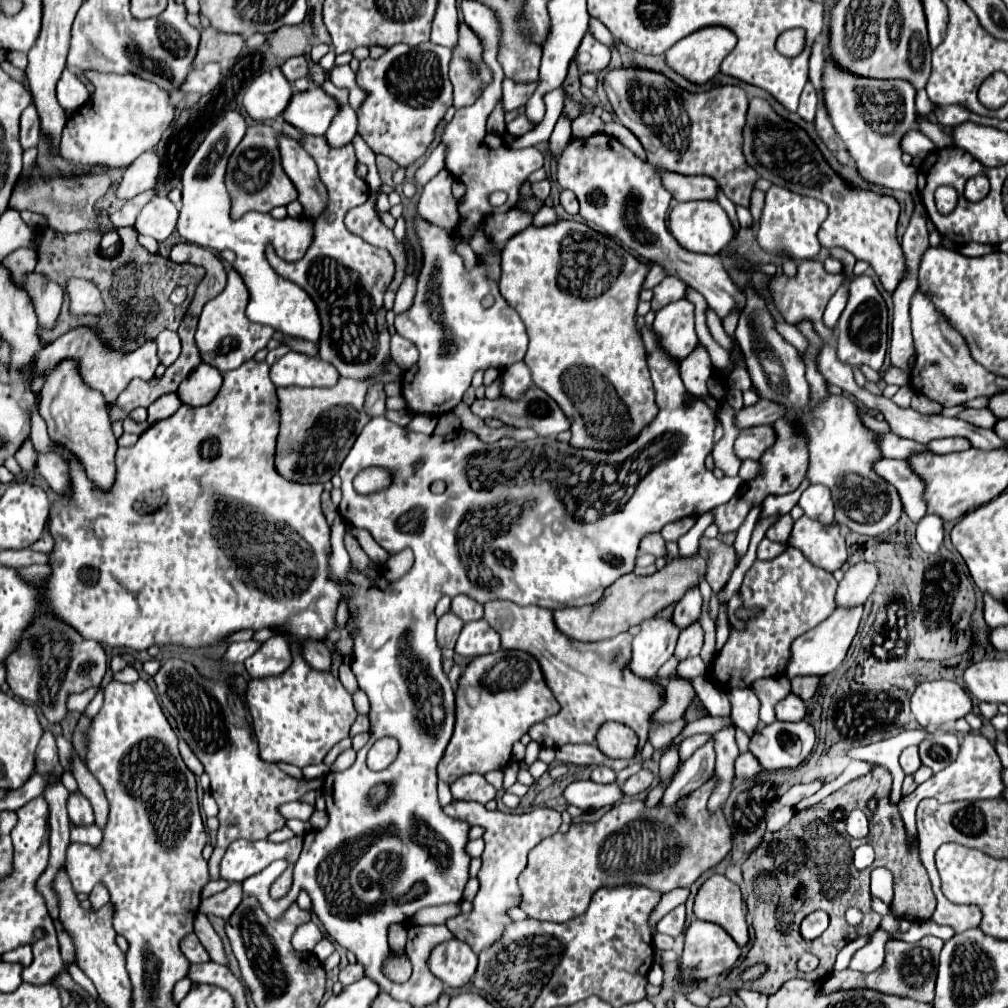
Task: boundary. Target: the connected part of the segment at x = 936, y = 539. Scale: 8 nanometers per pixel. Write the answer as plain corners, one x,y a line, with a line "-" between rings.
924,516
922,522
916,526
916,540
920,544
920,548
928,554
938,552
938,548
942,546
942,520
938,516

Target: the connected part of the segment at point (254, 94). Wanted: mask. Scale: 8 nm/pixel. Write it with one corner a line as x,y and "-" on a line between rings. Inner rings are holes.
272,68
254,78
252,86
248,86
244,94
244,108
250,118
264,122
274,120
284,112
292,98
292,86
280,72
280,68

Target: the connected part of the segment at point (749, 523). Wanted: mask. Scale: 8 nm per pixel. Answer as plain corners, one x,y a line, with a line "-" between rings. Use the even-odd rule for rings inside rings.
760,506
752,508
752,510
750,510
750,514
748,514
748,518
746,518
746,522
742,524
742,528
740,528
740,530
738,530
738,534
736,534
736,540
734,540
734,550
736,550
738,560
740,560
740,558
746,554
746,550
748,550
750,536
752,536
752,530
754,530
754,526
756,526
758,514
760,514

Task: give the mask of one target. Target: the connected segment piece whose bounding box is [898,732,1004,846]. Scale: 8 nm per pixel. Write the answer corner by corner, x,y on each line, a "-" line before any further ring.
970,732
964,734
960,740
960,754
958,758
944,768
942,772
934,774
932,778
928,778
926,782
922,782
912,794
904,796
902,802
898,804
902,820
906,824
906,834
908,834
908,842
910,846
916,842
918,838
918,830
916,827
916,810
922,798
936,798
938,802
954,802
954,800
984,800
984,798
1000,798
1004,784
1000,778
1002,772
1002,764
1000,758
994,750
994,746
988,742
988,738
984,738
978,732

